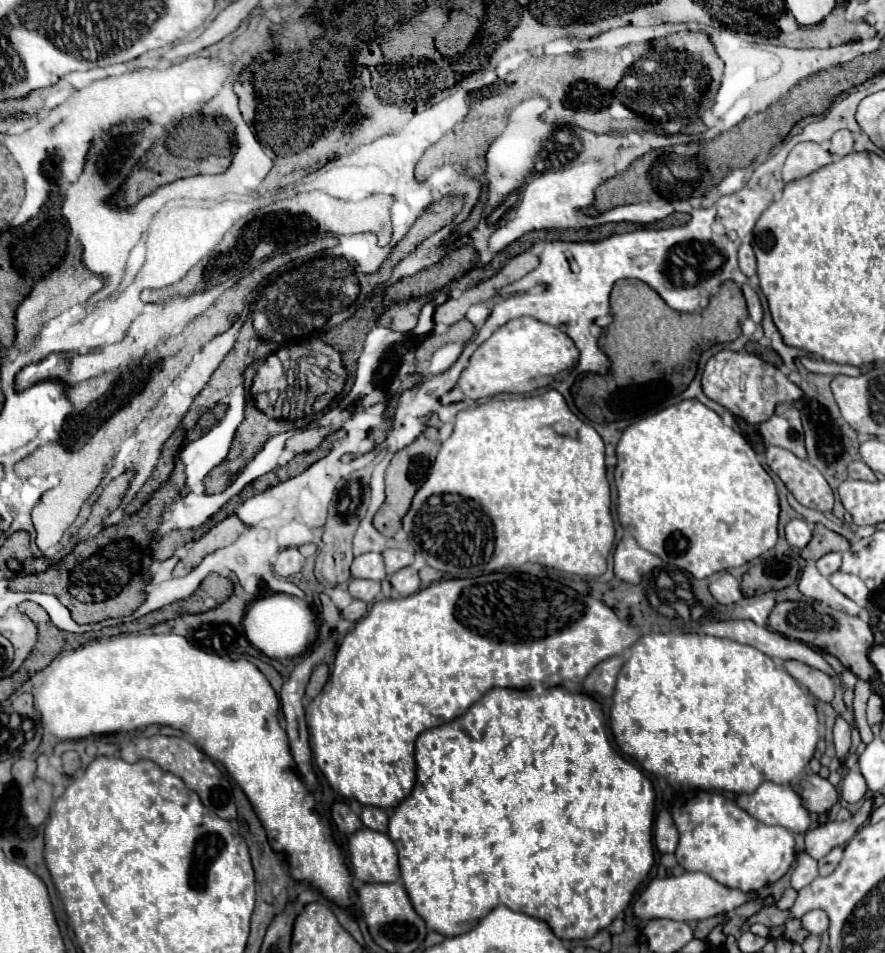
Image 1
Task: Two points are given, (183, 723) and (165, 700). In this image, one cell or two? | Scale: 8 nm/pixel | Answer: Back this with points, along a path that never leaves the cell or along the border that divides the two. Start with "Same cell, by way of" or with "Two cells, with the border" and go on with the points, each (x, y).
Same cell, by way of (174, 712)

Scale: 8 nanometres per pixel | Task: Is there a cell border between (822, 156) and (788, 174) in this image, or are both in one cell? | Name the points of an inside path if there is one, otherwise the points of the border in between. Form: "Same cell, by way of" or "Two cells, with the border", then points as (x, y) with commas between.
Same cell, by way of (803, 163)

